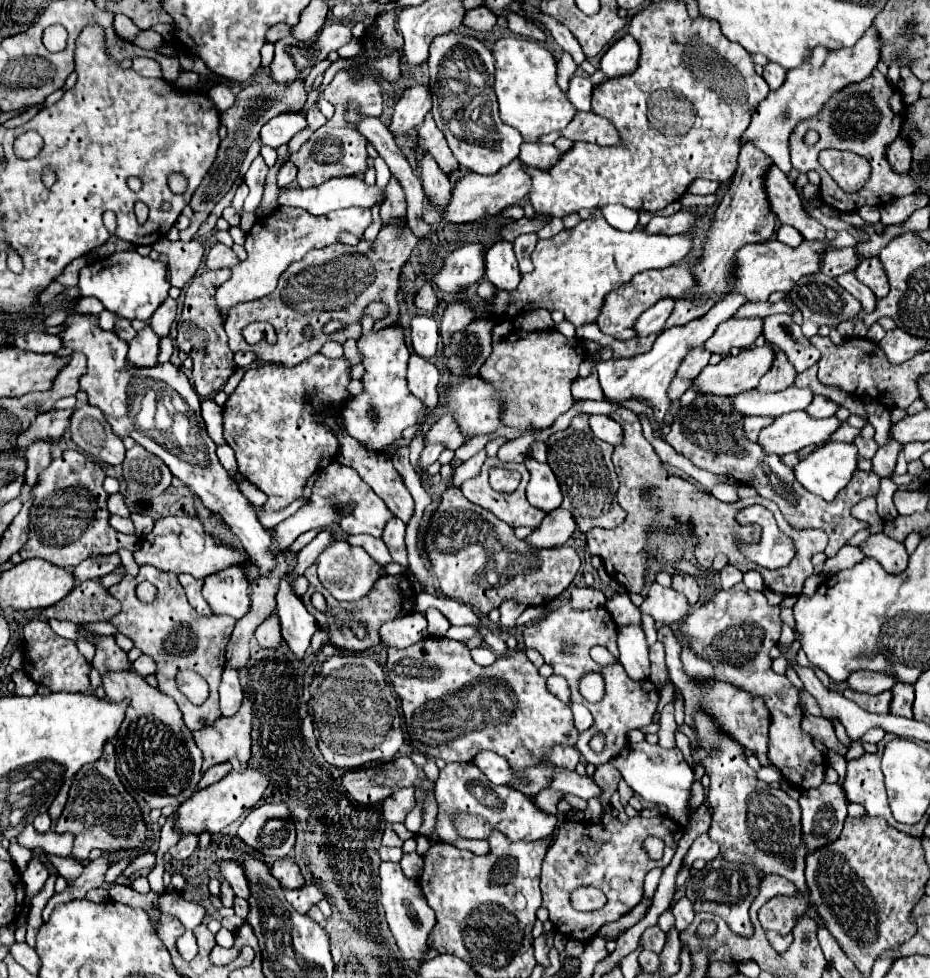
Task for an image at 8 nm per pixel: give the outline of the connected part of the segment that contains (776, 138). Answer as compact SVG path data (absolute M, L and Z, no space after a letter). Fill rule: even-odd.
M871 26L853 48L839 48L839 50L829 50L825 46L815 46L811 54L803 60L799 68L787 70L787 78L781 88L769 92L769 96L759 104L759 108L753 114L753 120L749 128L745 130L741 142L755 142L763 152L767 152L769 158L777 164L779 170L785 174L791 172L791 160L789 160L789 136L791 130L795 128L797 122L803 118L811 118L819 114L823 108L823 102L835 94L835 90L841 90L843 86L851 82L861 82L865 80L877 66L879 62L879 52L881 52L881 40L877 30ZM785 112L789 116L785 116Z

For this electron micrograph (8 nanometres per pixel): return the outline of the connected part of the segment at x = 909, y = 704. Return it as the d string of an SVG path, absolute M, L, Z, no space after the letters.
M899 684L893 688L893 702L891 702L891 714L913 718L913 686L911 684Z

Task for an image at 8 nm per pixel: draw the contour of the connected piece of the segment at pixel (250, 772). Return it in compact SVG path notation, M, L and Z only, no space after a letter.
M243 768L243 770L231 770L223 780L211 784L205 790L195 792L187 802L179 806L179 818L177 818L177 830L179 834L201 834L203 830L209 830L211 834L219 834L225 826L235 822L239 816L249 812L261 798L267 786L271 784L271 778L261 768Z

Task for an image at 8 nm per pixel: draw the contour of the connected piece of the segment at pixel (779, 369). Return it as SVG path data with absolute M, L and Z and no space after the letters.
M775 346L775 352L779 354L779 362L775 362L775 366L773 366L773 370L769 370L767 372L767 376L763 376L761 378L761 382L759 382L759 392L781 392L781 390L785 390L785 388L789 388L789 386L793 386L795 384L795 368L787 362L787 358L783 358L783 352Z

